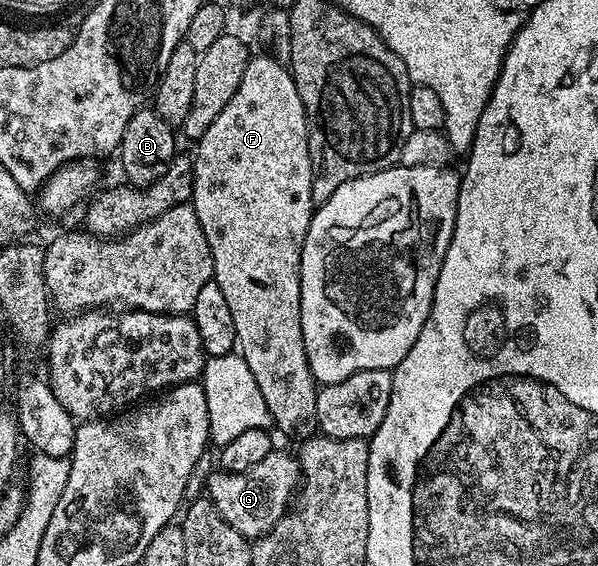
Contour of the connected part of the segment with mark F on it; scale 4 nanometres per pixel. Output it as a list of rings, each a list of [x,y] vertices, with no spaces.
[[[269,55],[251,56],[246,64],[244,79],[240,79],[240,87],[236,87],[236,95],[228,99],[228,107],[216,115],[216,123],[204,131],[202,137],[197,138],[198,150],[193,150],[194,158],[194,196],[192,204],[196,211],[196,219],[200,219],[200,227],[204,227],[204,239],[208,239],[208,247],[212,251],[214,264],[213,280],[220,287],[228,308],[232,310],[232,323],[236,323],[236,349],[242,354],[244,363],[248,363],[256,383],[260,387],[260,395],[264,395],[264,403],[268,403],[268,411],[274,416],[274,425],[284,432],[291,433],[299,439],[306,439],[318,429],[316,415],[316,399],[319,386],[316,384],[310,364],[304,351],[304,335],[300,327],[300,263],[302,262],[302,248],[304,239],[308,235],[310,220],[314,218],[316,208],[312,199],[312,159],[308,151],[308,135],[306,134],[306,112],[304,103],[296,91],[294,76],[283,62]]]

